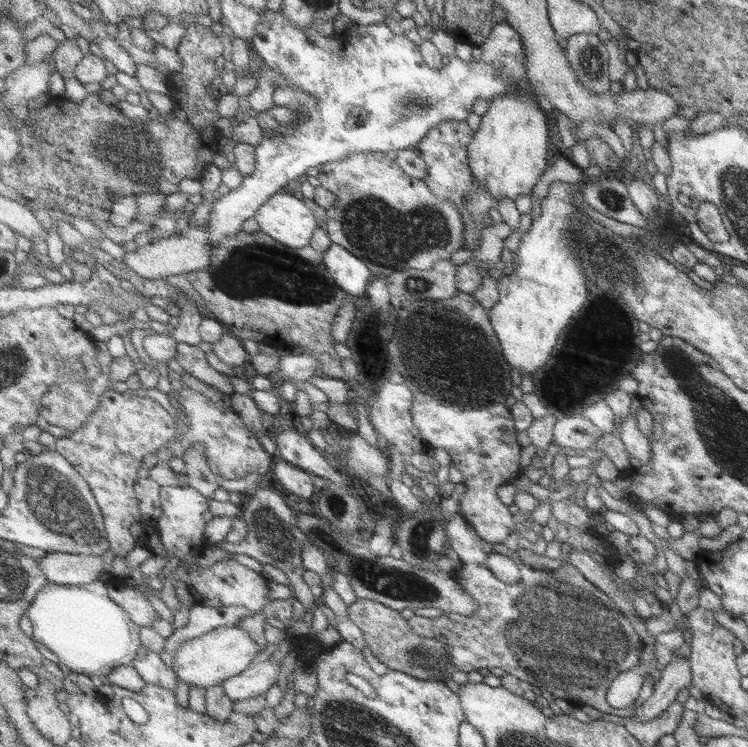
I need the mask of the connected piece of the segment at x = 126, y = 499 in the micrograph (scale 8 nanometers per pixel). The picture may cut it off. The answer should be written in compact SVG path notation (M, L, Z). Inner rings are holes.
M109 387L102 395L102 406L90 416L88 424L70 438L58 439L53 446L74 463L92 486L105 514L109 541L116 557L126 558L139 542L132 533L132 526L143 519L137 481L140 468L144 468L144 456L167 447L178 432L175 416L155 399L143 392L123 393Z

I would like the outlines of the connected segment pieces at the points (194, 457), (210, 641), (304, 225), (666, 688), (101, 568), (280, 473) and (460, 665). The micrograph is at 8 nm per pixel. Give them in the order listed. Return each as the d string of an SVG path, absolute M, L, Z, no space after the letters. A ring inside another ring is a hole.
M201 445L190 447L186 450L183 460L187 467L188 484L202 491L210 500L214 499L216 490L222 488L222 477L212 469L206 449Z
M222 626L180 647L172 668L188 685L207 690L249 670L258 654L260 654L260 644L254 640L254 636L248 630L240 626Z
M276 194L258 210L256 219L261 231L295 250L312 244L319 228L312 208L292 194Z
M678 656L661 671L660 680L654 683L654 692L634 712L640 721L649 722L661 716L675 701L678 692L690 687L692 681L689 657Z
M58 551L38 559L50 583L82 586L98 580L106 572L103 555L81 555Z
M277 458L275 474L276 481L280 482L291 493L305 499L312 498L316 494L317 487L314 485L315 474L279 458Z
M454 514L448 520L446 529L447 546L456 551L460 562L452 576L462 590L472 596L478 607L470 615L444 613L432 619L413 615L409 618L413 630L424 638L443 640L444 646L448 646L451 652L455 671L469 673L483 668L500 668L515 678L549 692L554 698L564 699L573 706L590 706L606 715L605 697L609 684L618 674L637 666L643 650L642 640L614 601L586 580L568 562L567 555L563 555L565 563L560 568L538 571L524 564L517 552L511 551L507 545L482 540L460 514ZM494 552L517 562L520 573L518 581L506 584L494 576L485 563L488 554Z

